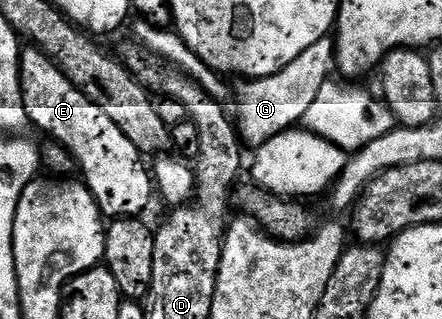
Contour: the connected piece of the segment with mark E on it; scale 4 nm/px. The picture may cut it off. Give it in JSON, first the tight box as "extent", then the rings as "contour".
{"extent":[19,46,153,218],"contour":[[[27,46],[19,54],[19,85],[23,91],[23,105],[28,121],[35,124],[54,143],[66,148],[77,165],[82,183],[93,194],[100,212],[107,218],[139,218],[151,204],[153,196],[153,176],[143,165],[144,157],[117,130],[112,120],[93,106],[58,66],[40,48]]]}

